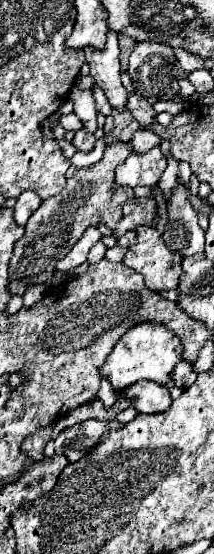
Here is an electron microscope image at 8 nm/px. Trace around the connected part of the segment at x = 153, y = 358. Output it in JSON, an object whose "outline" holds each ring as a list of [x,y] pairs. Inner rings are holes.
{"outline":[[[140,324],[128,330],[114,346],[114,350],[108,354],[106,362],[100,366],[100,376],[108,378],[114,392],[120,394],[124,388],[140,382],[140,380],[152,380],[158,384],[166,384],[172,380],[172,372],[176,364],[182,360],[182,344],[176,334],[172,334],[162,324]]]}

